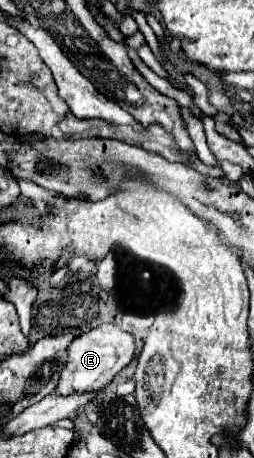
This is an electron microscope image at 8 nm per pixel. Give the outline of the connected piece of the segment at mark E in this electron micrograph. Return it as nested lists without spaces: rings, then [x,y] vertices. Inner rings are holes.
[[[102,324],[78,338],[68,346],[68,358],[64,362],[58,386],[54,394],[58,396],[70,396],[70,394],[86,394],[86,392],[98,392],[104,386],[108,386],[114,376],[132,362],[134,358],[134,338],[132,334],[120,330],[116,324]]]

